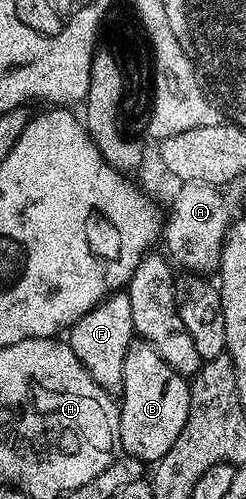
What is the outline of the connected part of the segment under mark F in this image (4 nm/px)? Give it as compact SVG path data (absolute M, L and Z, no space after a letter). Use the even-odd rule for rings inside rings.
M126 290L114 293L107 300L101 300L92 310L88 310L88 314L84 314L84 318L77 320L68 329L68 343L76 358L80 358L80 362L88 370L88 374L92 374L94 381L111 394L122 391L124 354L135 336L132 302L130 293Z

